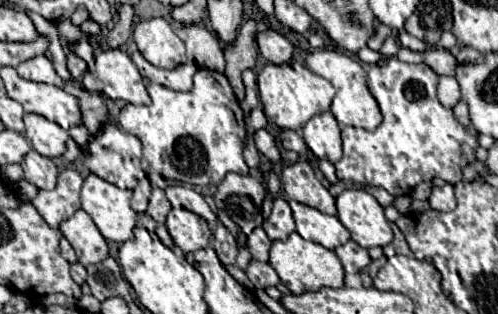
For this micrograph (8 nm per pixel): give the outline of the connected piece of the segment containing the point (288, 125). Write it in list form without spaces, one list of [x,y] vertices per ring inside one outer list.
[[[287,62],[287,64],[265,64],[263,70],[257,76],[259,86],[259,98],[263,102],[263,112],[271,124],[283,130],[299,130],[303,124],[313,118],[315,114],[321,114],[329,110],[335,88],[329,84],[329,80],[317,76],[307,66],[299,62]]]

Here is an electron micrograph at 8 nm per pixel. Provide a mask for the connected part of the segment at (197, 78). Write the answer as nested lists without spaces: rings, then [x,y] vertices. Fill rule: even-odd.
[[[201,68],[193,76],[193,88],[189,92],[175,92],[147,78],[143,82],[151,96],[151,104],[123,108],[119,126],[141,140],[143,158],[163,178],[197,186],[217,186],[227,172],[249,172],[243,160],[247,136],[243,110],[225,74]]]

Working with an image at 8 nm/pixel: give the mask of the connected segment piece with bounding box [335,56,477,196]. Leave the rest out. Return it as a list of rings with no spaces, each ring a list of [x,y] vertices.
[[[383,58],[371,64],[367,74],[369,90],[379,102],[383,120],[375,130],[363,130],[353,126],[343,126],[343,158],[335,164],[339,180],[351,180],[359,188],[381,186],[393,196],[409,196],[419,182],[443,178],[445,182],[459,182],[461,168],[475,162],[475,146],[477,138],[469,134],[453,116],[453,110],[447,110],[437,100],[437,74],[425,64],[407,64],[399,58]]]

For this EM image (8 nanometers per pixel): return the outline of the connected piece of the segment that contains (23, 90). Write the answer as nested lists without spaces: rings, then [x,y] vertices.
[[[3,68],[1,78],[9,98],[17,100],[25,112],[45,116],[47,120],[59,124],[63,130],[81,124],[81,108],[77,96],[67,94],[57,86],[23,80],[17,76],[15,68]]]

